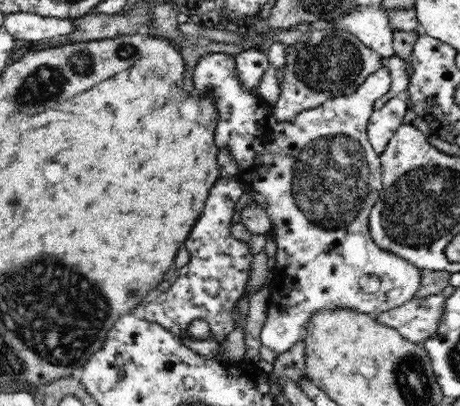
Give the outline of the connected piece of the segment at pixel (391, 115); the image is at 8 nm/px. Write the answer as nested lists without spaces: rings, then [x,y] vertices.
[[[403,95],[389,99],[380,109],[371,113],[367,134],[372,147],[380,155],[386,149],[394,132],[410,117],[411,110]]]

